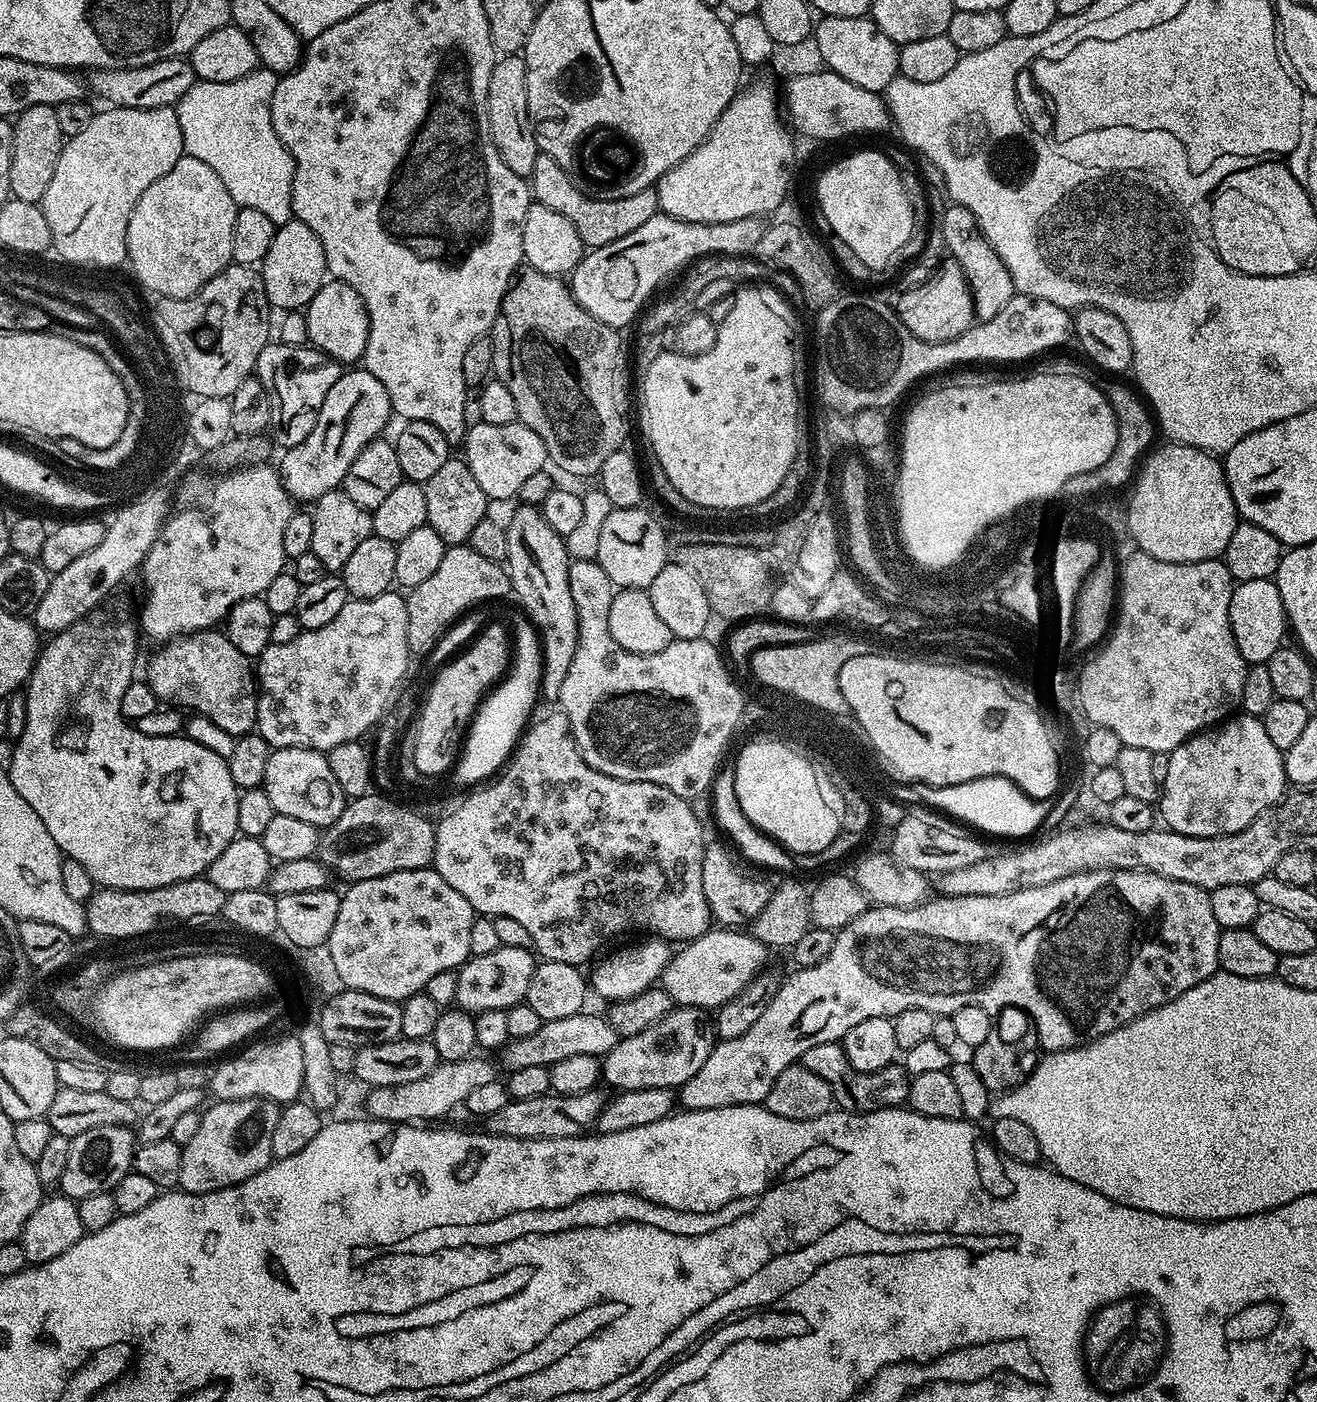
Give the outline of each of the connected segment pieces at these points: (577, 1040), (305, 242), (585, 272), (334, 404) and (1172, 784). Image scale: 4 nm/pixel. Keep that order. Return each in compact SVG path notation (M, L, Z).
M583 1011L570 1018L546 1020L529 1037L521 1040L509 1039L502 1049L505 1069L508 1072L526 1070L526 1066L542 1066L549 1069L554 1062L562 1062L562 1058L571 1058L577 1054L590 1054L602 1058L610 1050L614 1050L618 1037L607 1015L588 1015L587 1011Z
M295 218L279 225L274 234L274 242L270 242L270 250L266 250L262 275L266 298L273 309L307 309L314 294L318 294L328 276L326 254L322 250L322 242L318 242L318 234L314 234L310 226Z
M657 214L642 222L638 230L630 230L626 238L610 242L601 248L585 251L578 266L570 274L572 296L598 322L617 330L641 315L644 303L663 280L668 280L679 268L687 269L693 262L710 256L747 257L755 253L758 238L766 224L759 216L738 218L734 222L682 222L673 216Z
M363 366L341 371L338 382L330 386L330 394L326 394L326 402L322 402L318 410L310 434L306 434L306 442L298 442L298 446L287 449L281 455L284 457L281 458L280 464L278 463L280 481L284 483L285 490L292 495L293 501L314 502L322 498L322 494L337 491L343 485L350 466L354 466L354 458L358 458L358 454L362 454L362 450L369 442L383 433L380 431L387 426L388 419L393 419L393 416L392 403L386 394L386 386L382 386L382 382L374 378L374 374L367 372Z
M1236 714L1219 726L1197 732L1168 753L1166 778L1159 789L1158 812L1163 823L1178 834L1229 836L1250 826L1258 814L1283 800L1285 795L1284 753L1274 746L1274 742L1270 742L1263 719Z

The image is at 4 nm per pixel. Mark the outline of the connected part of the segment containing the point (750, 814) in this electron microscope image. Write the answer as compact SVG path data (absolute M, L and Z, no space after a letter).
M756 744L756 748L748 748L744 752L744 760L740 760L736 775L736 788L742 812L756 828L767 836L771 836L792 854L799 854L807 858L816 852L826 850L830 842L842 831L840 822L834 810L822 798L824 788L816 781L816 772L813 763L800 759L792 754L785 754L784 748L777 744Z

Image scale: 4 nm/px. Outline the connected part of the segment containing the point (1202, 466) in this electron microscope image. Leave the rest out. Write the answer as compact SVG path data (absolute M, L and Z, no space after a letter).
M1168 442L1165 445L1165 448L1157 447L1135 473L1131 485L1132 501L1126 504L1126 532L1132 535L1136 543L1133 545L1139 551L1154 558L1162 558L1162 562L1197 564L1203 560L1223 557L1226 542L1230 542L1238 523L1236 503L1230 494L1223 463L1211 452L1203 452L1185 444Z

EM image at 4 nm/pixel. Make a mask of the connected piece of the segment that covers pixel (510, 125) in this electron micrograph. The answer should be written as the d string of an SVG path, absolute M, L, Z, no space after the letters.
M504 54L497 59L490 74L488 117L490 134L494 138L494 146L502 162L506 162L506 166L510 166L514 174L525 178L531 177L534 162L542 153L532 129L532 119L526 102L526 62L523 55Z

